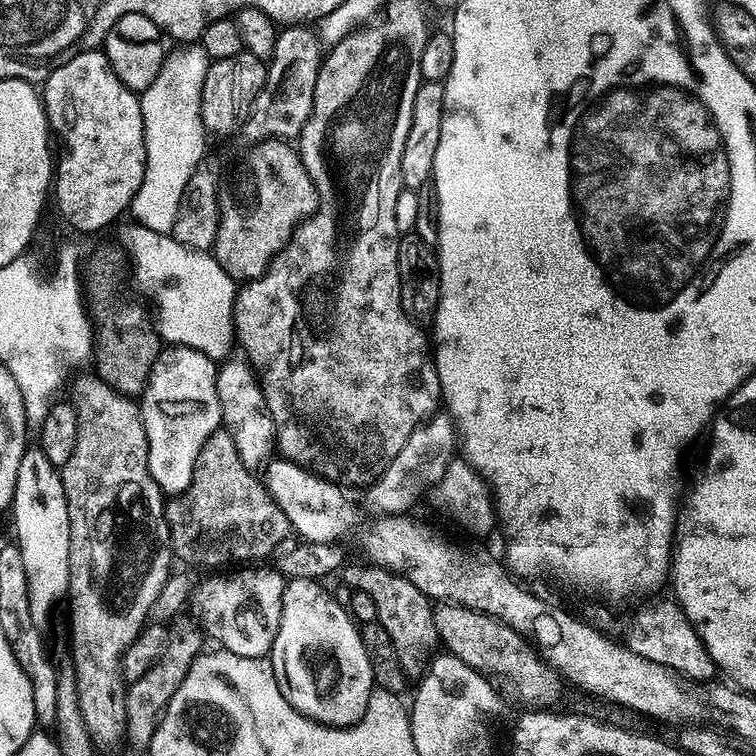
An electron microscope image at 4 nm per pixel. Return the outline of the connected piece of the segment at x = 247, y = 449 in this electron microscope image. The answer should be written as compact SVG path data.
M234 359L224 360L216 369L220 423L223 431L234 438L234 446L238 446L238 458L242 458L250 470L256 470L260 463L261 467L273 455L276 427L272 424L272 415L268 413L264 390L260 387L257 373L247 359Z

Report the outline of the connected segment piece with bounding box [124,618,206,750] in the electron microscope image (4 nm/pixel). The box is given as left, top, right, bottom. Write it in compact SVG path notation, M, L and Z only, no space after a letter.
M176 618L171 621L168 628L169 642L165 652L150 670L142 674L142 678L131 681L126 688L126 720L124 722L124 736L132 748L147 749L149 742L154 738L154 730L160 721L160 715L168 708L168 703L174 698L174 690L186 678L190 666L201 655L206 636L191 619Z

